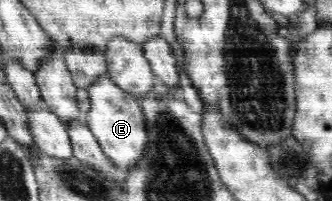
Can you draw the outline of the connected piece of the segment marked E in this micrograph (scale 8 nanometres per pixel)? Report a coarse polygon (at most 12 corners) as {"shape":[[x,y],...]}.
{"shape":[[108,74],[86,88],[85,124],[121,170],[147,149],[139,98]]}

